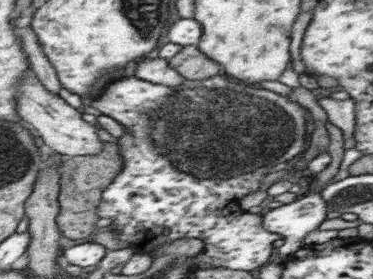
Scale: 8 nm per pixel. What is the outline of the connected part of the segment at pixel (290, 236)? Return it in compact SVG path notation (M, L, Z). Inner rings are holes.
M320 190L308 192L292 203L268 204L261 210L266 231L277 233L284 239L284 244L278 248L278 257L284 260L305 247L302 239L327 219L326 201L320 195Z

